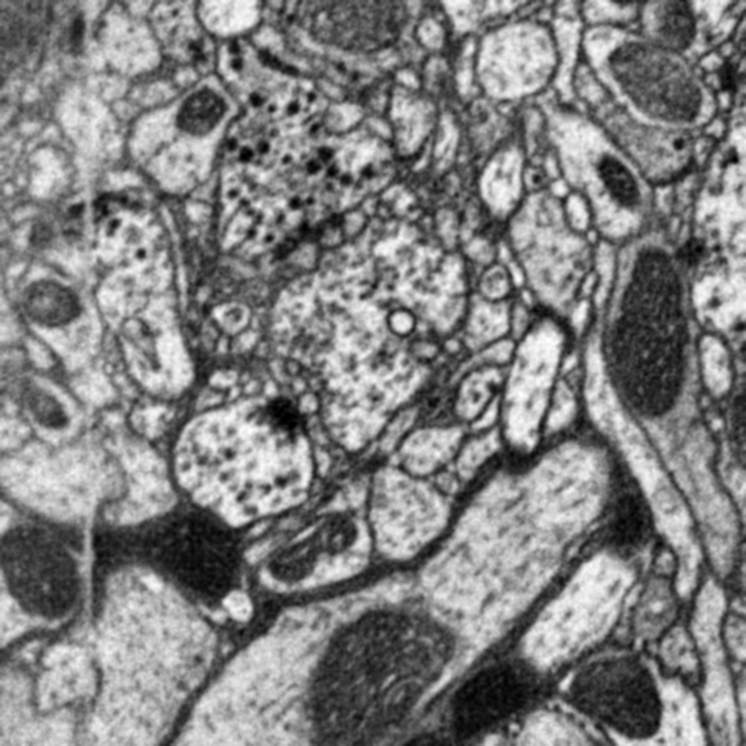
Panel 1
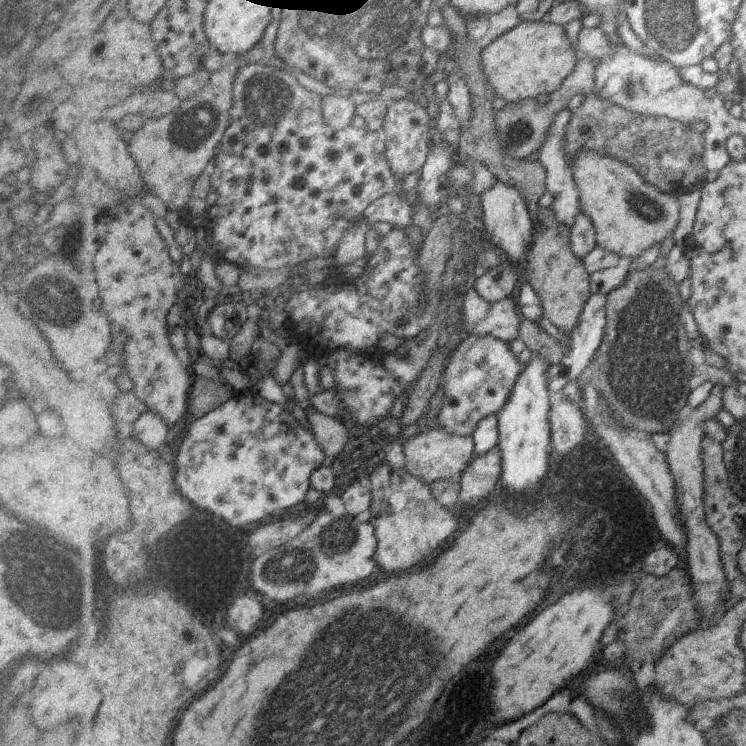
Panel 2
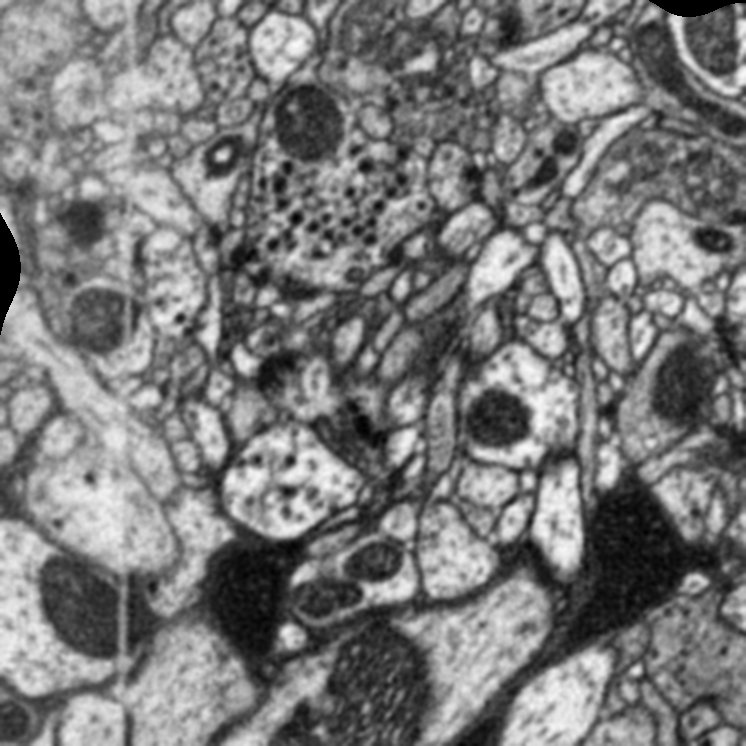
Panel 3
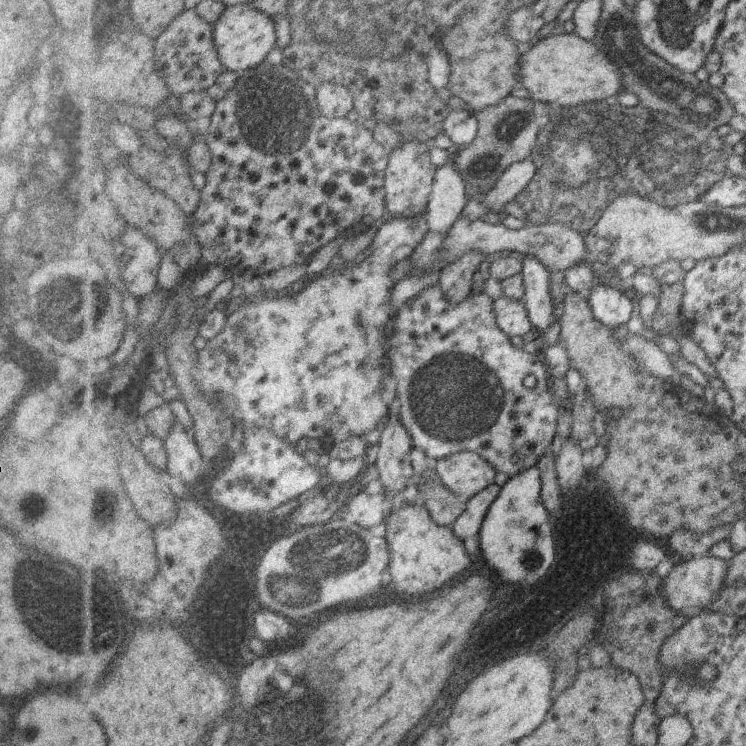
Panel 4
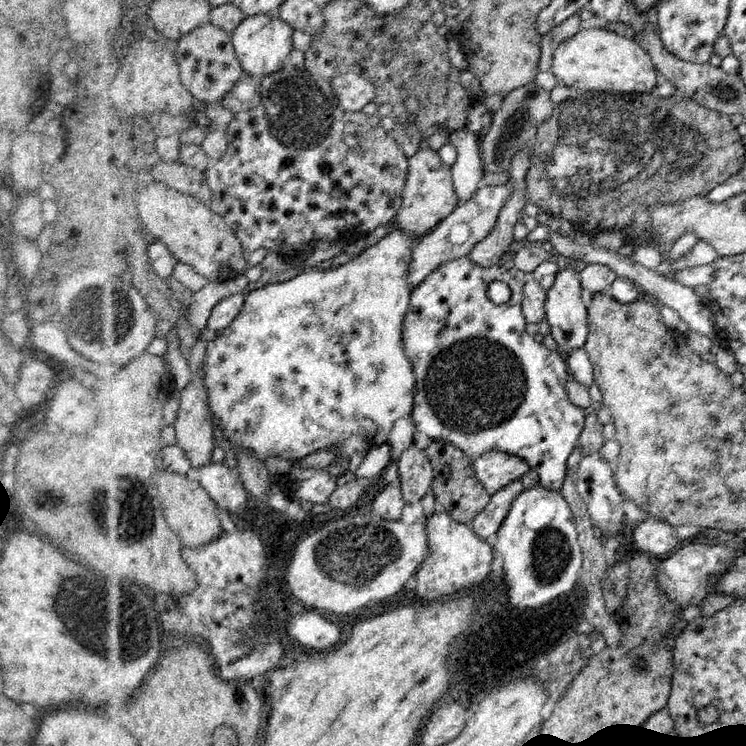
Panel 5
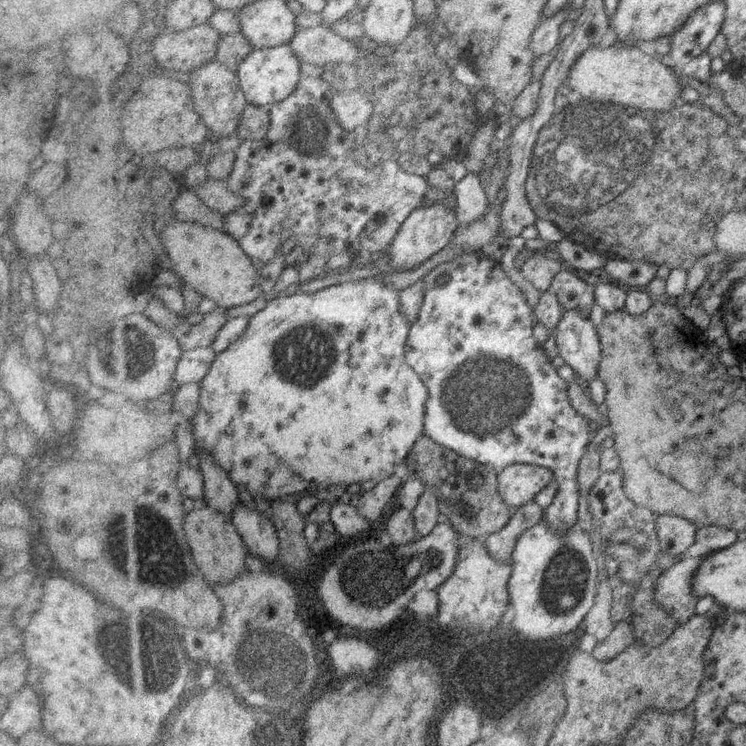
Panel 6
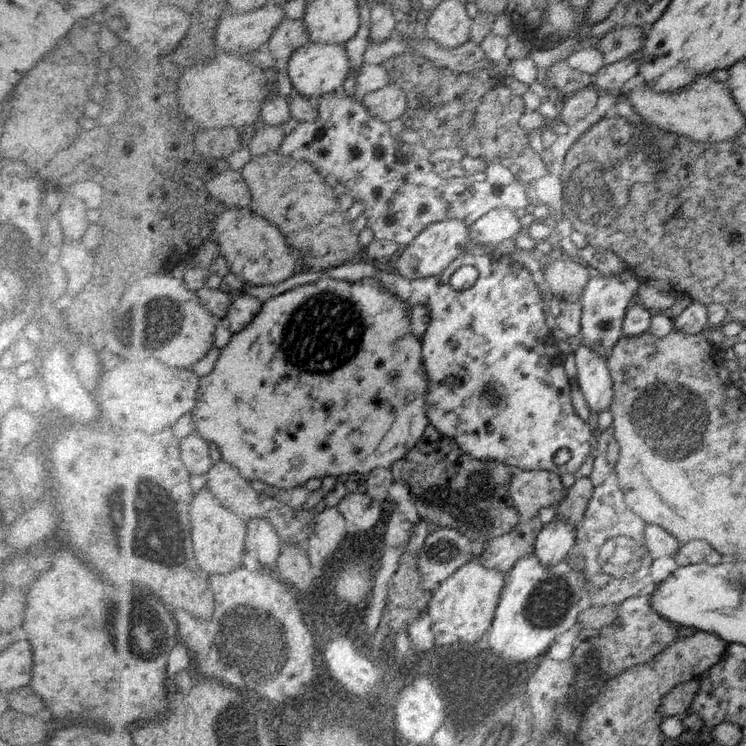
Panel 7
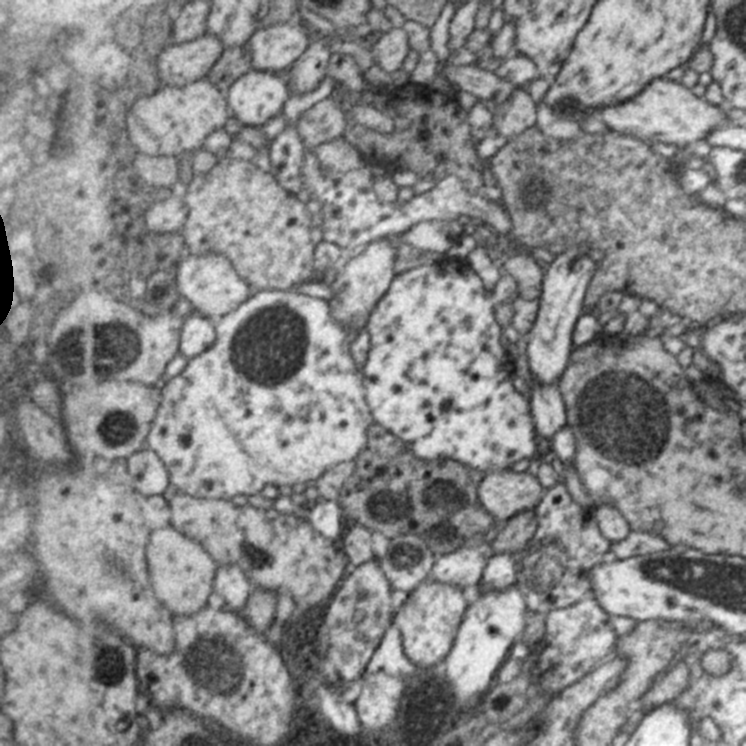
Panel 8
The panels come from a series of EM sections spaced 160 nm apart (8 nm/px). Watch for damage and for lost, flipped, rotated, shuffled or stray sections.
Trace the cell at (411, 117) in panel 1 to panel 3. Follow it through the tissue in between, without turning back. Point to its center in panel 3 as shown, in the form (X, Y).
(456, 183)

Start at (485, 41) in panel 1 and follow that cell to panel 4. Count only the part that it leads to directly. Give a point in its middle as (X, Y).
(564, 70)

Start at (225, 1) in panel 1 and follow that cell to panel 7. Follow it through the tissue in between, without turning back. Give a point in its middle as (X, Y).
(317, 70)

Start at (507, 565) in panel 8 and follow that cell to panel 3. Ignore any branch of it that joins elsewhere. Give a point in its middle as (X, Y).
(515, 410)

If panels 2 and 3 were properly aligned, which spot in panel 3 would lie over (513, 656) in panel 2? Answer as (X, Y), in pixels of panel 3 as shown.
(548, 677)

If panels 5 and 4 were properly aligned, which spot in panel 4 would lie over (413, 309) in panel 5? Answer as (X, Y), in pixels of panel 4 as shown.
(392, 319)

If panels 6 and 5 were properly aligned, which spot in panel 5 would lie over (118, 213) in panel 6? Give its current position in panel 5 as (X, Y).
(112, 189)

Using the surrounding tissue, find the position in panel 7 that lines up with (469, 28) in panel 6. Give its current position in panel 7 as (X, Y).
(520, 27)

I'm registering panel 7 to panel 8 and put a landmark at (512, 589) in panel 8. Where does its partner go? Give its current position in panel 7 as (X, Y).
(550, 589)

